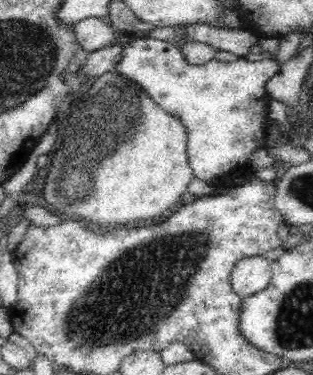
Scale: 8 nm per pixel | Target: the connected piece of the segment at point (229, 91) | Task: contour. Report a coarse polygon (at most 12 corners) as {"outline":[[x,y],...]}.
{"outline":[[163,40],[111,72],[186,130],[195,178],[218,186],[263,147],[277,60],[191,66]]}

